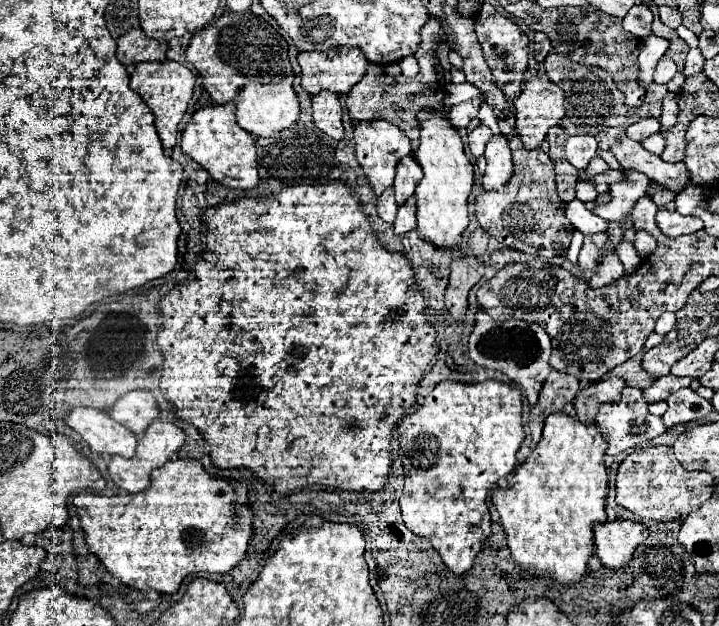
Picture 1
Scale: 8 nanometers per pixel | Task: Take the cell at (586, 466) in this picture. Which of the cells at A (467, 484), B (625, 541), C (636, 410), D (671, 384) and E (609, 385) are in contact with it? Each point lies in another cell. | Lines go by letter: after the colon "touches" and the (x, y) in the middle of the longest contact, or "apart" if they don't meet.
A: touches (511, 472)
B: touches (592, 534)
C: touches (602, 437)
D: apart
E: touches (584, 423)

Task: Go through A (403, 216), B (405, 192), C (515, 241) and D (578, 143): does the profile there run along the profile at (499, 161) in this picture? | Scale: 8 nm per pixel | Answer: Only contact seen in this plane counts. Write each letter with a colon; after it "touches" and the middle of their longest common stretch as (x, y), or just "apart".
A: apart
B: apart
C: touches (512, 167)
D: apart

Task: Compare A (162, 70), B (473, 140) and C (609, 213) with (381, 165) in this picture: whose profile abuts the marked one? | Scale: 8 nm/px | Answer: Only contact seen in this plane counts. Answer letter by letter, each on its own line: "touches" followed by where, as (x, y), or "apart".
A: apart
B: apart
C: apart

